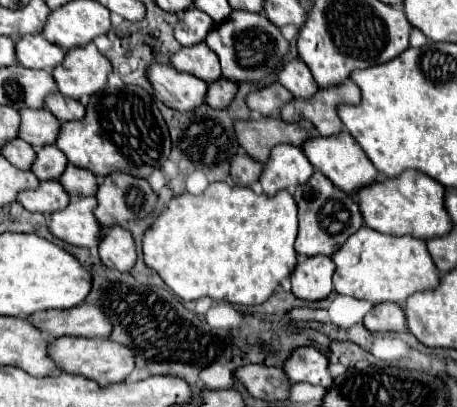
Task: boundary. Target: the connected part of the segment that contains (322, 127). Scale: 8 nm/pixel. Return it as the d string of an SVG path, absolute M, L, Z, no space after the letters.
M349 78L337 86L317 90L311 98L293 98L287 102L281 110L281 118L287 122L307 118L321 136L335 136L341 132L341 122L337 116L337 106L347 102L347 104L357 104L361 100L359 86L351 82Z

